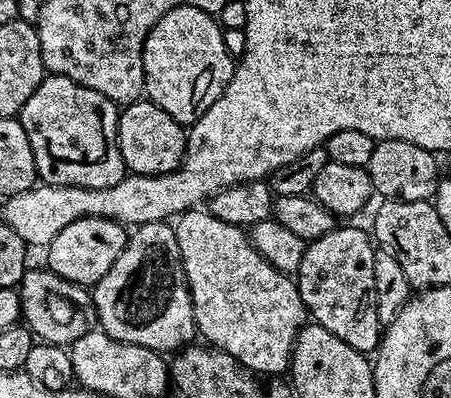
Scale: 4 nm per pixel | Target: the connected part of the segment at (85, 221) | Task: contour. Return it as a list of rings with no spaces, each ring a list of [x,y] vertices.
[[[98,216],[79,218],[74,220],[74,224],[66,224],[66,228],[62,228],[62,232],[58,232],[58,236],[54,236],[54,240],[47,246],[47,269],[74,284],[91,288],[98,280],[102,280],[102,276],[106,276],[106,272],[110,272],[110,264],[118,260],[129,237],[125,223],[117,219]]]

